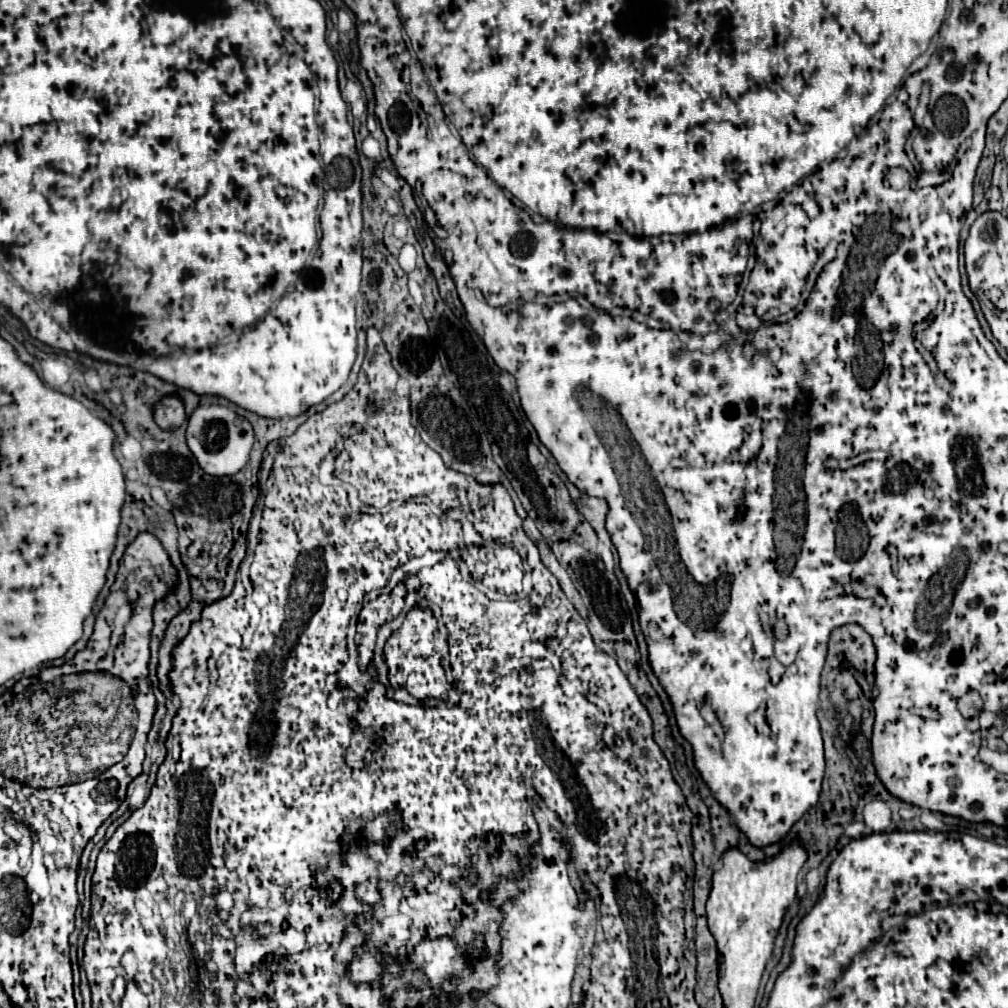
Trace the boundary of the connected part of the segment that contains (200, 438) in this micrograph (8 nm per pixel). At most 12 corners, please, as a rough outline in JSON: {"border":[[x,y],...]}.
{"border":[[202,405],[186,441],[204,473],[248,463],[254,431],[228,407]]}

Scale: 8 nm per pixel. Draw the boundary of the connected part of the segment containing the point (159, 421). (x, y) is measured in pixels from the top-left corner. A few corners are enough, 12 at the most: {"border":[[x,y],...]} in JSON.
{"border":[[162,397],[152,405],[154,421],[164,431],[176,431],[184,419],[178,397]]}

